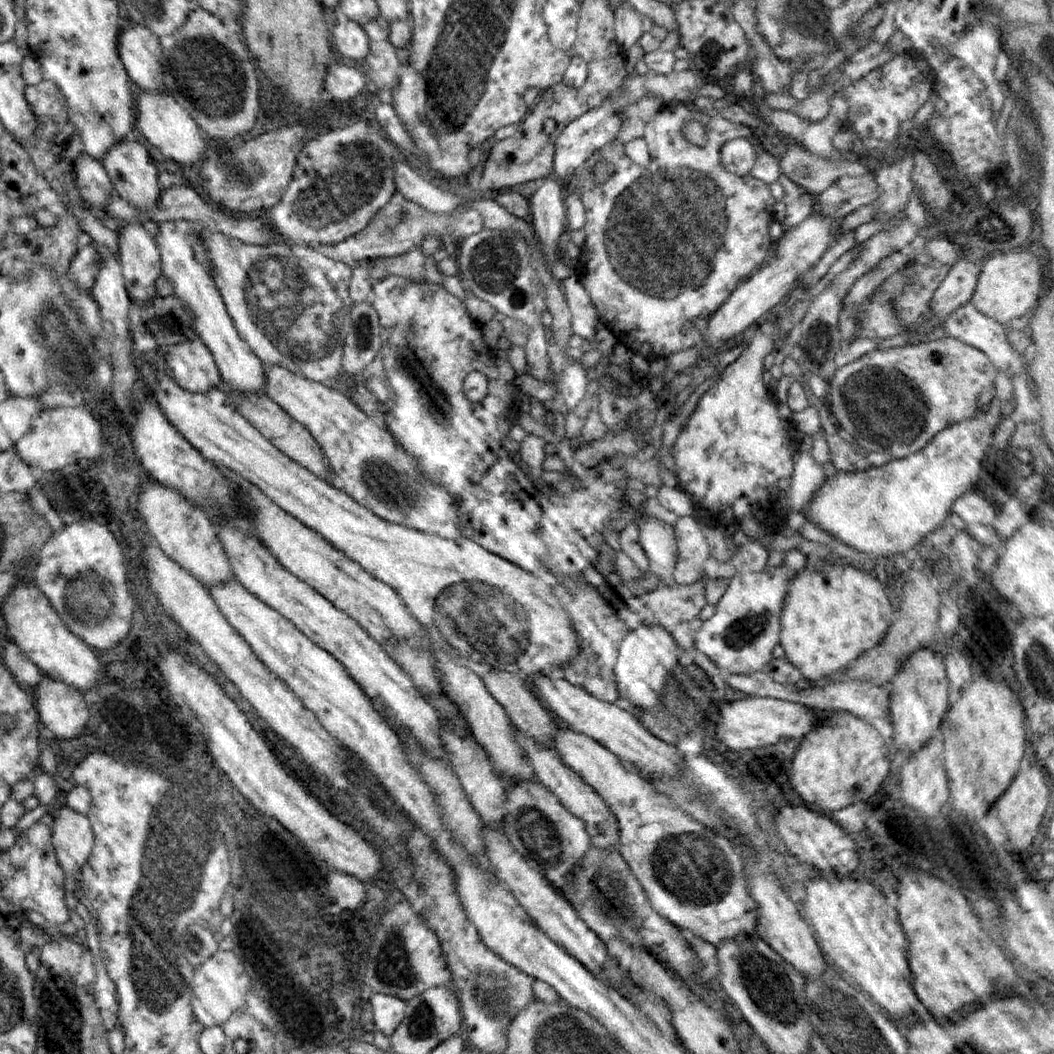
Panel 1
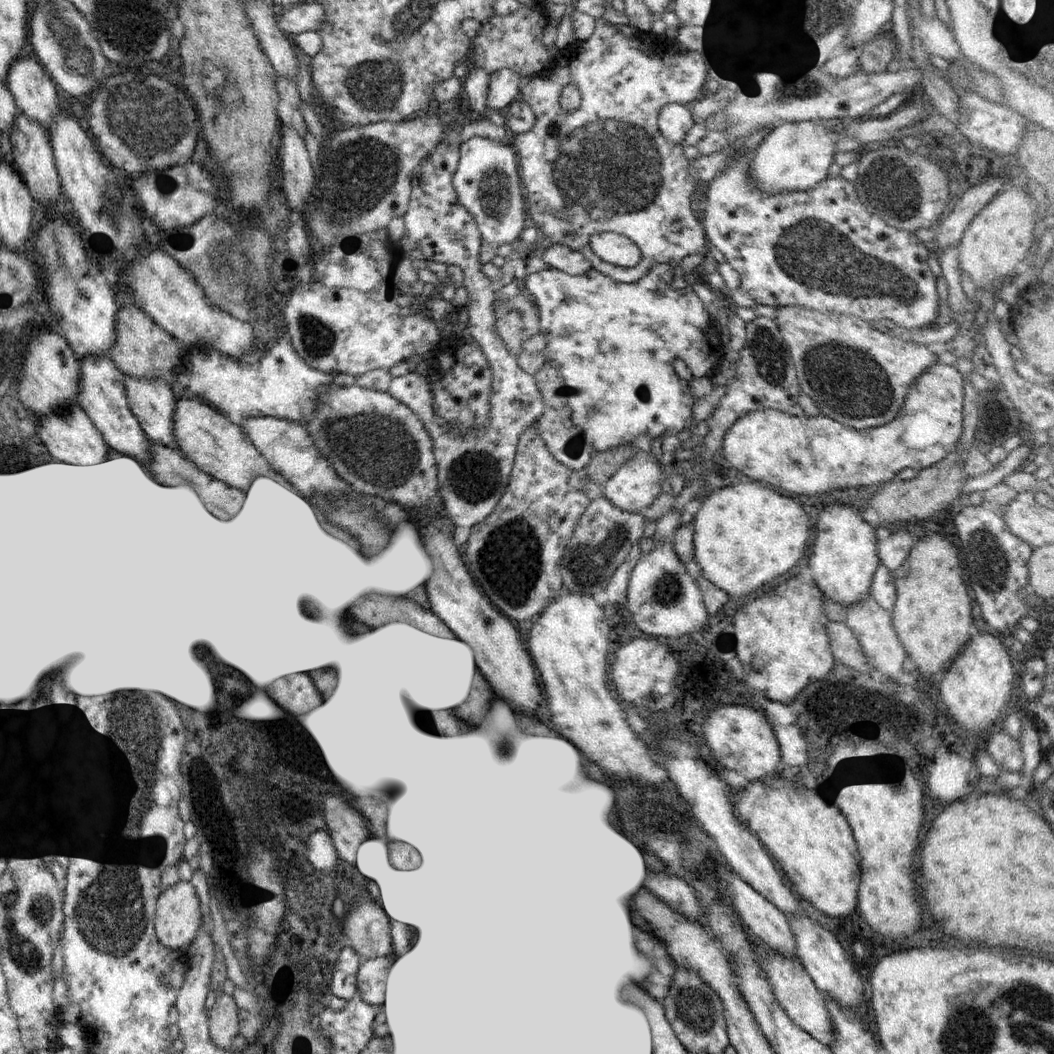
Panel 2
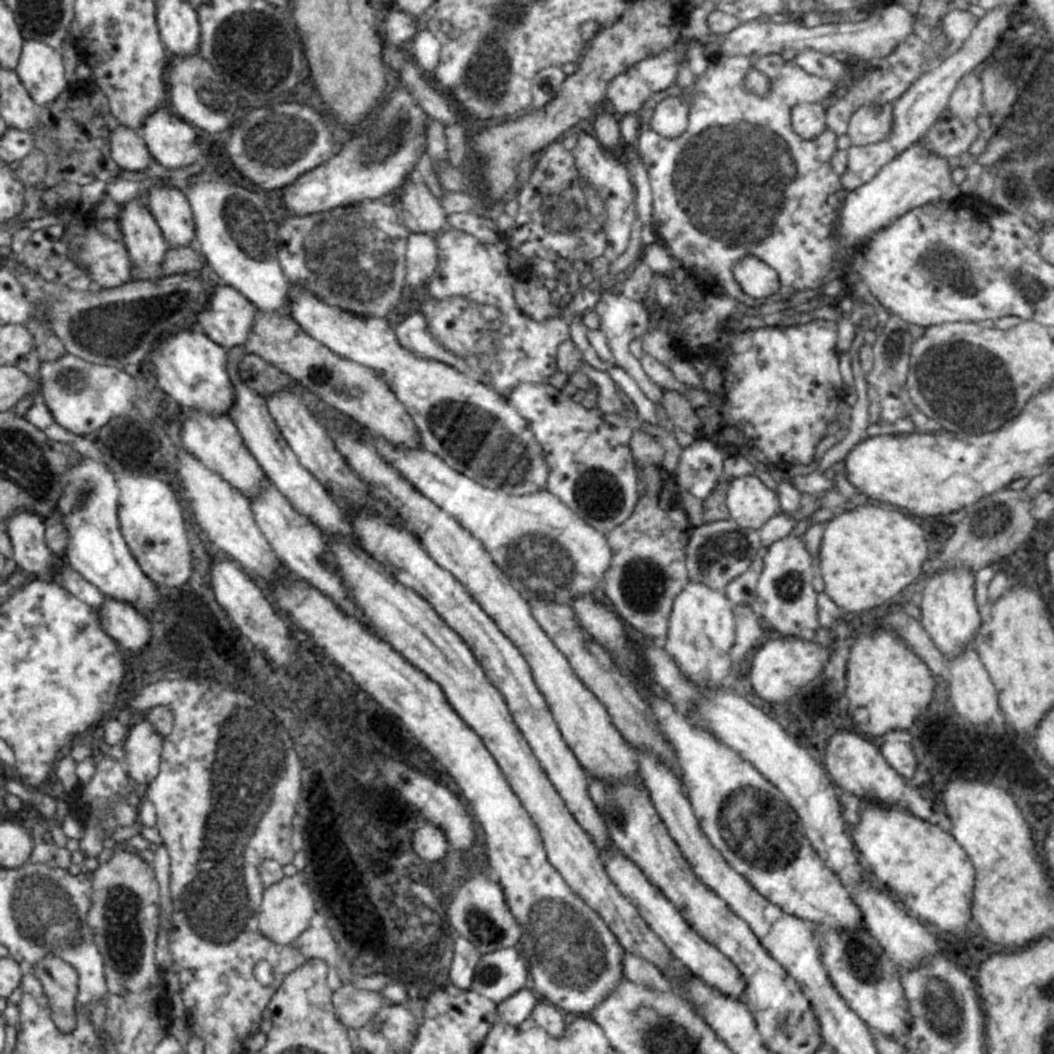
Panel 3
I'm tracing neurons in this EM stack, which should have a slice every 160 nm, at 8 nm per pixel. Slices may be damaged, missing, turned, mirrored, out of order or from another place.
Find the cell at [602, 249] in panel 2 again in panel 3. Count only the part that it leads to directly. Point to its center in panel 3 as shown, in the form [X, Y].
[756, 280]

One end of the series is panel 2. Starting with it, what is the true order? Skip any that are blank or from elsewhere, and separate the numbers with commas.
2, 3, 1

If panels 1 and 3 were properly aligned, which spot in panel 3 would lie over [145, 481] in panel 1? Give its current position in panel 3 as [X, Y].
[203, 434]

